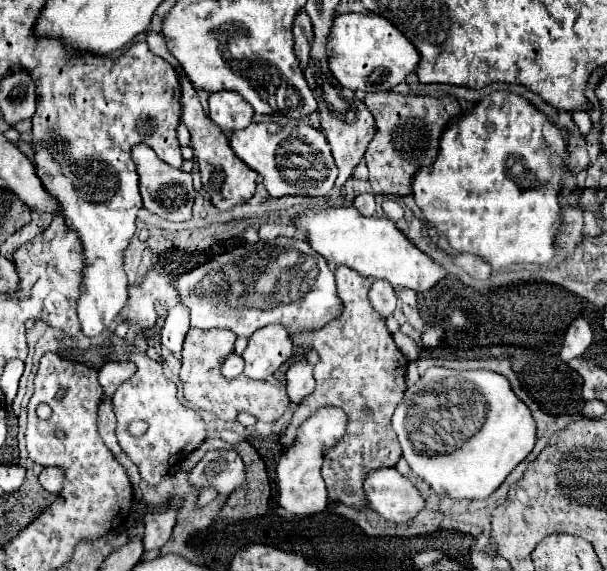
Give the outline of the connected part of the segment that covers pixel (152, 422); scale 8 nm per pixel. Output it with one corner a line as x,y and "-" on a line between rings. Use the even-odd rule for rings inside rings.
126,352
110,356
108,360
134,362
138,366
138,372
132,376
132,380
122,384
112,398
114,414
118,420
116,438
120,448
138,466
142,480
146,480
148,484
158,484
174,464
186,460
188,454
204,442
206,438
204,420
196,410
190,410
178,402
176,384
164,376
162,364
150,360
146,352
-
134,420
148,422
148,432
140,438
130,436
126,430
128,424

